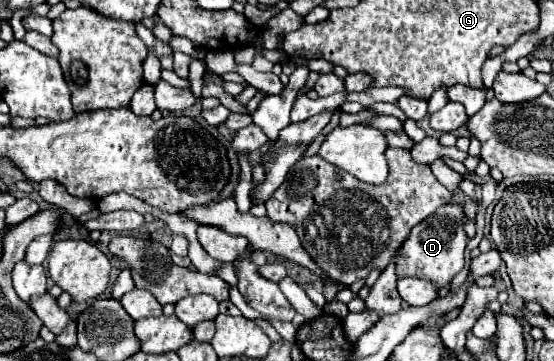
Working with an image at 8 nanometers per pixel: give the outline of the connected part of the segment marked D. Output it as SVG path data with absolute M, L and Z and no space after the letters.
M444 204L442 208L438 208L438 212L434 212L434 216L428 216L426 220L422 220L422 224L416 224L400 248L400 256L396 258L396 274L422 276L432 280L438 288L444 288L464 268L464 250L468 244L468 236L464 232L464 220L466 220L466 214L460 204Z

